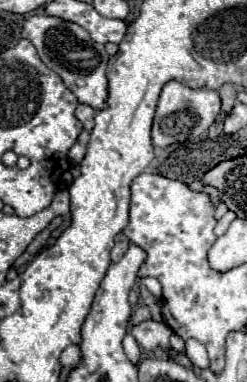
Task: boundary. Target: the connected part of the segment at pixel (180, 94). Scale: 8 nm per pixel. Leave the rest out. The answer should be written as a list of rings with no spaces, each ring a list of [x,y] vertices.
[[[170,80],[160,92],[160,100],[158,100],[158,108],[156,108],[156,116],[152,124],[152,142],[160,148],[166,148],[168,144],[184,142],[190,136],[200,136],[202,132],[208,130],[208,126],[216,120],[218,114],[220,114],[218,92],[208,90],[208,88],[190,88],[184,82]]]

